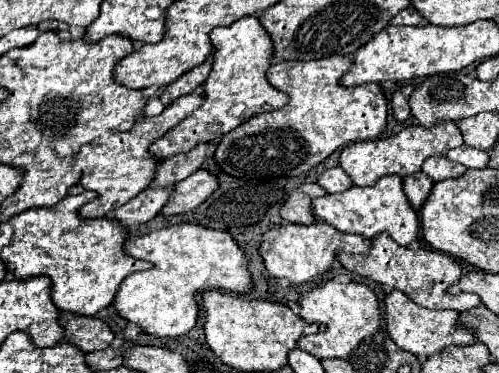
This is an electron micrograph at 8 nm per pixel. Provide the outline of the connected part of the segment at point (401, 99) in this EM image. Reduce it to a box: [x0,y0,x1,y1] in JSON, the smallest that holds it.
[390,84,414,122]

